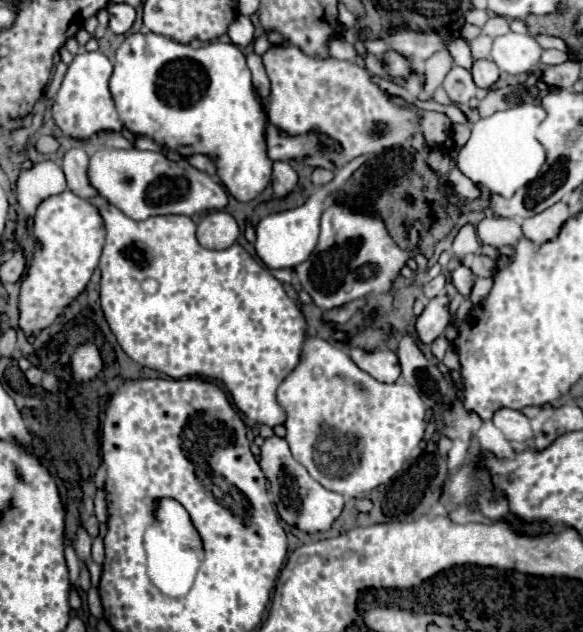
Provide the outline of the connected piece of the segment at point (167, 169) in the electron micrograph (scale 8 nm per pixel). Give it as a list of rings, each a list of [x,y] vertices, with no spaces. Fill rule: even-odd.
[[[98,148],[90,156],[86,174],[90,186],[132,220],[168,214],[192,216],[206,210],[222,210],[228,204],[228,192],[220,182],[206,176],[206,172],[198,172],[186,158],[172,162],[162,152]]]

